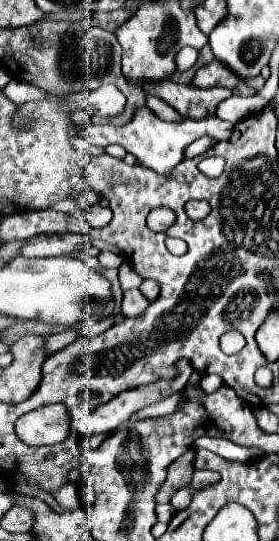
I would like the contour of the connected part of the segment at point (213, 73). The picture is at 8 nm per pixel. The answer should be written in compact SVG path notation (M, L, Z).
M218 59L210 61L208 65L200 67L196 71L196 77L192 81L196 87L216 87L216 85L222 85L222 87L236 87L240 83L238 75L234 75L226 63L218 63Z

